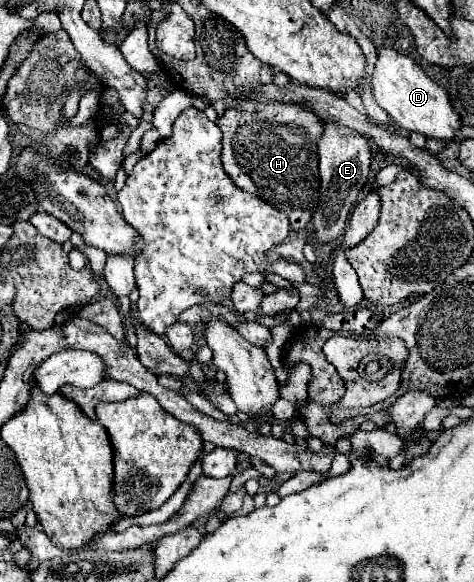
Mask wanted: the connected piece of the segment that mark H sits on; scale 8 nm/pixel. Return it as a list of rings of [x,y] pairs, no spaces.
[[[248,99],[238,107],[228,107],[216,125],[222,129],[222,161],[232,181],[276,205],[288,215],[290,229],[302,231],[320,201],[316,141],[324,133],[324,121],[306,103]]]

